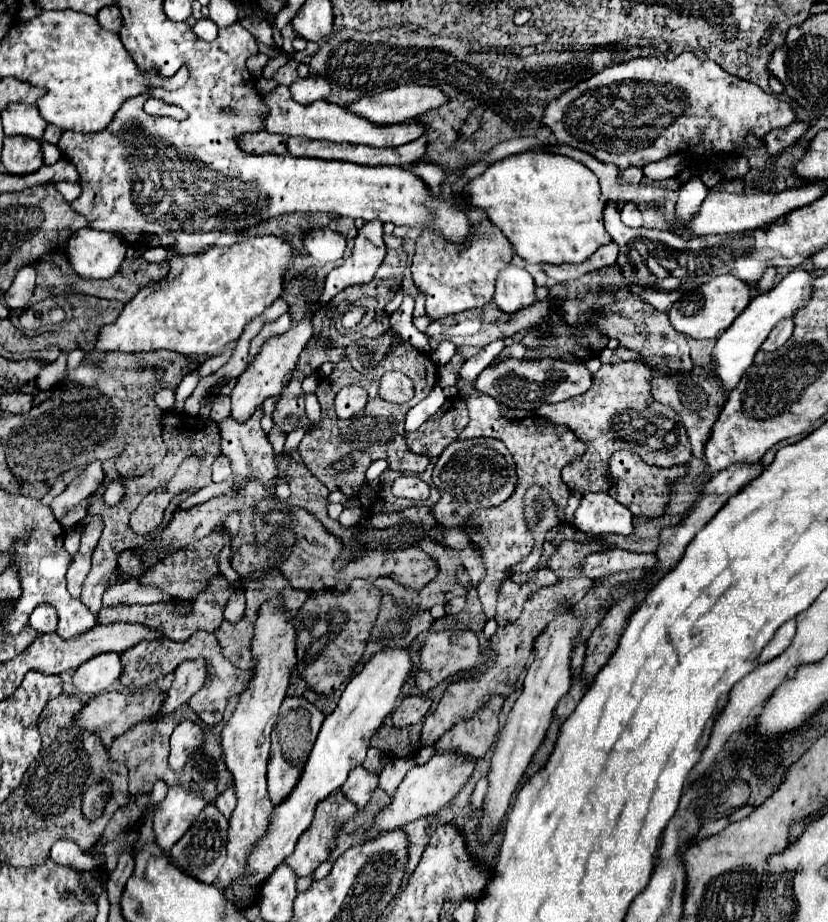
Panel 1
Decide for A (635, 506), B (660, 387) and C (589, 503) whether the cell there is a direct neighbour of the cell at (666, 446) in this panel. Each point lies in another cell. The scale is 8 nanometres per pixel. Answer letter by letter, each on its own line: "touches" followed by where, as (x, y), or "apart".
A: touches (640, 458)
B: touches (670, 408)
C: touches (595, 491)

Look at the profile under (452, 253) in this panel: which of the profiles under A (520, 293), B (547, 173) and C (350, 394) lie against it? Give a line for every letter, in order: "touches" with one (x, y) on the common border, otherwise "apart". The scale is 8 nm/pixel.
A: touches (496, 279)
B: touches (494, 224)
C: apart

